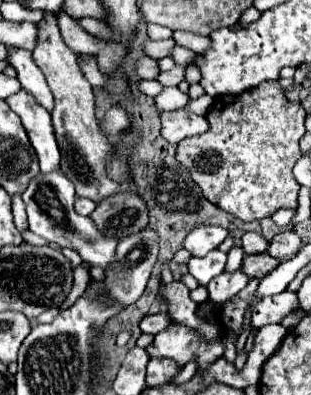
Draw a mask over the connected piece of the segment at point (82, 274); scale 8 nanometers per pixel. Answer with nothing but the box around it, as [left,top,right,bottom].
[60,261,90,309]

